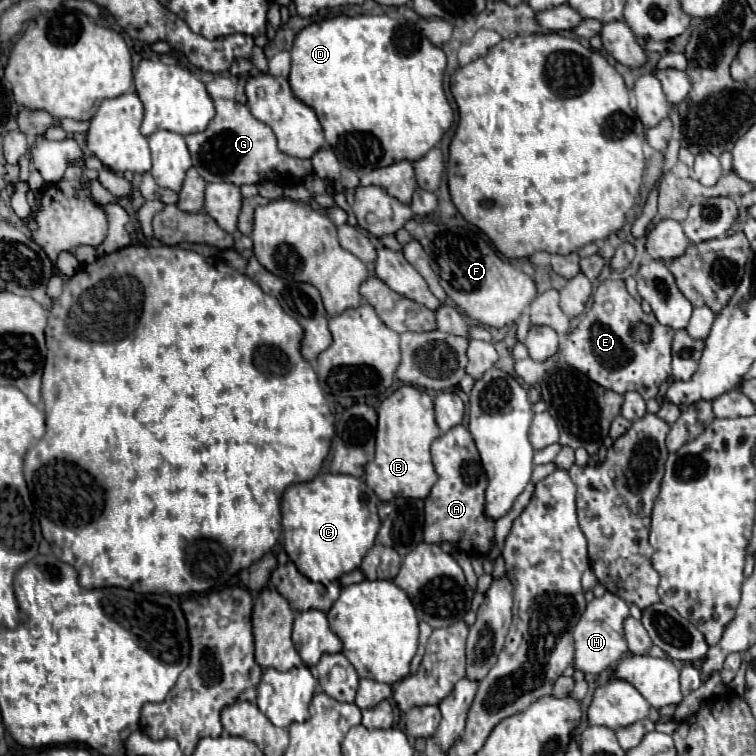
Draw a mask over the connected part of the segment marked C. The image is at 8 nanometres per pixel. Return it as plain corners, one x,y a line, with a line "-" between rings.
318,474
310,482
288,486
282,496
282,528
290,560
306,578
320,584
360,568
380,528
376,502
368,484
348,474

